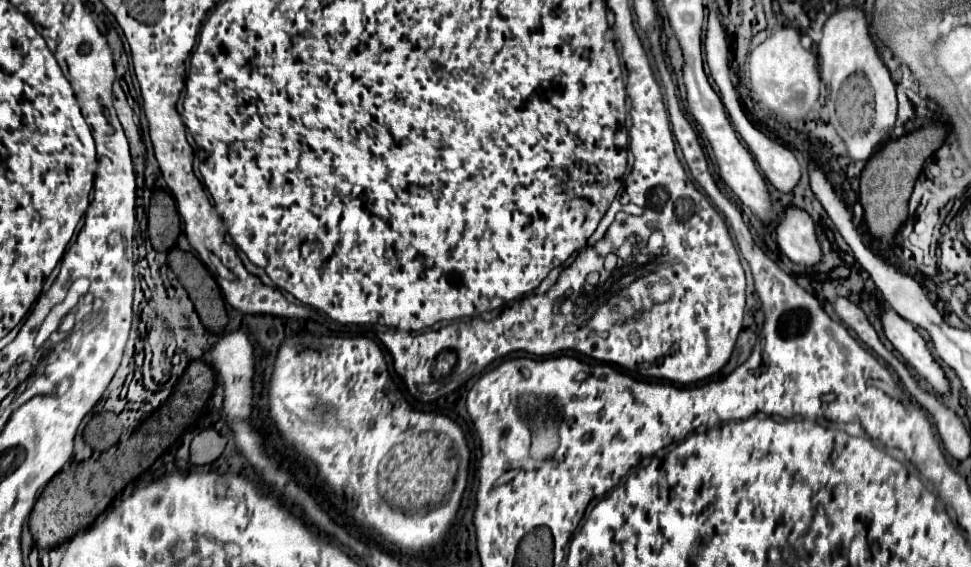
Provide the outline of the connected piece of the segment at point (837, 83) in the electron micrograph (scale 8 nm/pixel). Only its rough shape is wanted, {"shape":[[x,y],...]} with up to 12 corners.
{"shape":[[862,9],[836,11],[818,43],[830,93],[852,75],[874,89],[874,125],[844,137],[854,161],[890,139],[896,89]]}

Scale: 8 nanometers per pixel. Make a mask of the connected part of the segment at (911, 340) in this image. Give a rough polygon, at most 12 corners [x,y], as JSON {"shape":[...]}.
{"shape":[[882,309],[888,341],[940,395],[950,381],[916,327]]}

